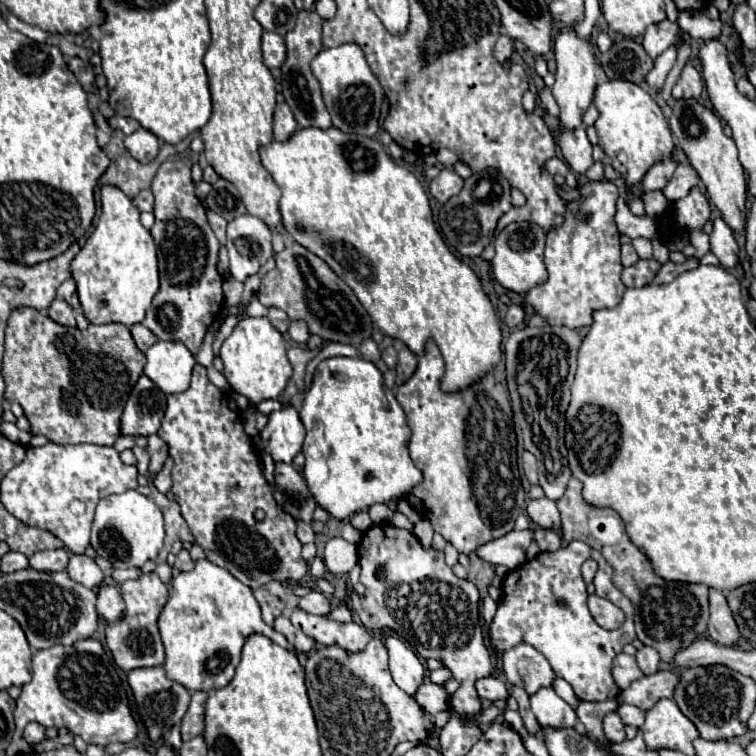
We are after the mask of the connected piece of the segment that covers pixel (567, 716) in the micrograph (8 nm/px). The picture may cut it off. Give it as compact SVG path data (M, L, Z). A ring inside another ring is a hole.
M540 688L534 696L530 696L530 702L542 728L548 726L560 730L576 726L576 712L552 688Z

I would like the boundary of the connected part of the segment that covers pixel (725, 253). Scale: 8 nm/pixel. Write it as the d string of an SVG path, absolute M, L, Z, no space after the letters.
M716 218L714 220L714 230L710 234L710 246L712 246L712 252L714 256L720 260L722 268L736 268L738 266L738 244L736 244L736 238L730 230L730 226L722 220L722 218Z

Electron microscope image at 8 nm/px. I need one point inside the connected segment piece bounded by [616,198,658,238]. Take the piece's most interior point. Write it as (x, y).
(634, 226)

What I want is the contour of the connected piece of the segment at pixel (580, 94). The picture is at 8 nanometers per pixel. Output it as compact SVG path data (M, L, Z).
M562 28L554 36L554 58L558 64L558 70L556 70L556 82L552 86L552 94L560 106L560 120L566 128L576 128L582 122L584 110L592 104L594 88L598 84L598 78L596 78L598 62L596 62L594 42L578 38L574 28Z

